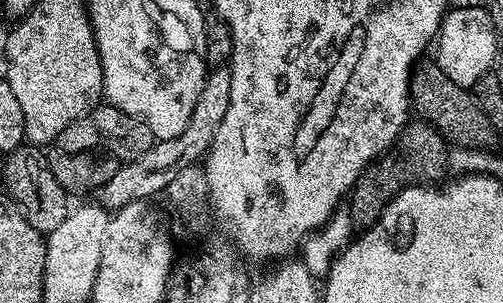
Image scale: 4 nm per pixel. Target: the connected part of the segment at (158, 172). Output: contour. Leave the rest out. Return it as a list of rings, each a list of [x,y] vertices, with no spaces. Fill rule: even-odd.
[[[228,67],[212,69],[206,75],[205,89],[199,94],[199,102],[195,102],[195,110],[191,114],[191,122],[187,122],[187,130],[170,140],[156,141],[153,148],[147,150],[147,154],[114,167],[111,178],[107,178],[107,182],[97,188],[96,203],[106,210],[116,210],[133,200],[148,201],[149,196],[159,195],[168,184],[176,185],[181,171],[196,165],[208,153],[209,147],[213,145],[215,130],[219,130],[219,122],[227,114],[230,102],[231,74]]]

